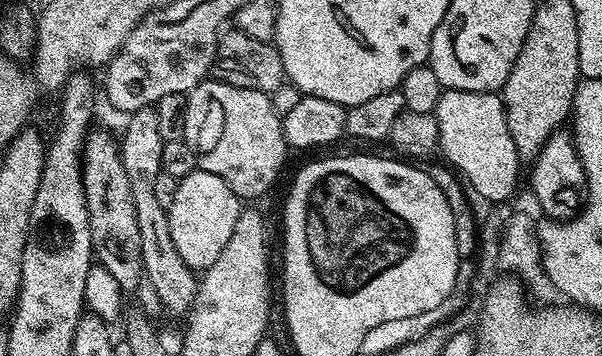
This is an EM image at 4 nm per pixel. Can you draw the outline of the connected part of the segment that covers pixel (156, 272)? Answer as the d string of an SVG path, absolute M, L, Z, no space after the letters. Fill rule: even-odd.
M146 108L128 115L129 123L125 126L125 136L120 139L123 168L127 170L131 196L135 204L135 216L139 224L139 244L141 245L141 265L144 277L149 278L157 298L169 310L188 311L197 295L198 275L186 264L183 256L175 252L171 244L169 212L166 206L159 204L155 196L155 176L161 171L163 144L166 135L161 133L156 109Z

